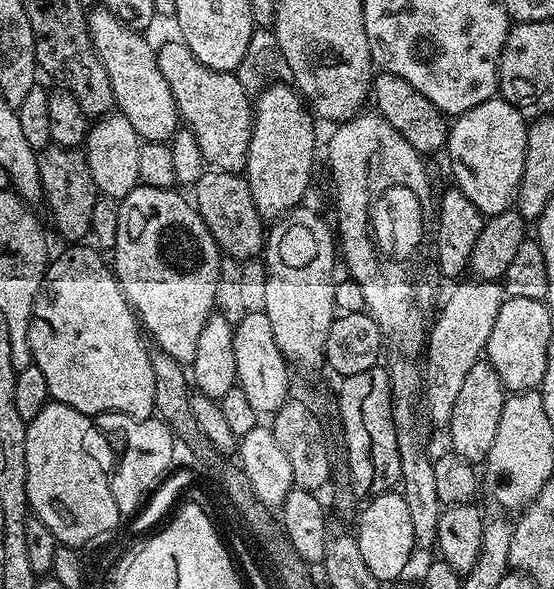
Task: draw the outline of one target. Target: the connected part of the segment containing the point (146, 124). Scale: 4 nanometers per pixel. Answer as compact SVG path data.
M93 7L87 13L87 18L94 50L102 66L106 66L106 74L110 74L110 90L114 90L119 115L124 116L130 126L134 126L141 141L159 144L171 141L182 121L170 90L170 82L166 82L162 70L158 70L154 44L147 40L144 32L136 32L122 23L109 8Z

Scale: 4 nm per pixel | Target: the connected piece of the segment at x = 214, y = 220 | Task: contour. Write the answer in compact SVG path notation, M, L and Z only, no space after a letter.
M206 170L194 186L196 200L194 207L200 213L202 222L210 230L216 245L224 256L241 262L249 262L261 255L266 243L266 221L254 206L254 194L250 194L247 176L240 172Z

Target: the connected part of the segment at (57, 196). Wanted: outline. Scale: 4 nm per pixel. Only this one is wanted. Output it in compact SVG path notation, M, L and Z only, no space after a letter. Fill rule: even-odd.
M48 146L39 153L38 174L42 182L42 204L48 207L56 232L64 242L80 242L91 233L91 214L98 197L94 178L83 151L74 148ZM85 235L85 237L84 237Z

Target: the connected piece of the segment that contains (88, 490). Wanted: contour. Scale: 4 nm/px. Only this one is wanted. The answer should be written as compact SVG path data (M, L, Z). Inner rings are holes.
M49 402L46 406L42 406L42 410L38 410L38 418L27 421L26 424L26 494L28 495L29 509L34 513L35 519L41 520L46 526L50 526L50 530L54 534L54 538L64 546L81 546L80 544L88 544L91 540L96 540L99 536L104 536L107 532L112 532L116 528L116 523L122 520L118 506L114 506L114 494L112 493L112 481L109 473L104 472L104 468L100 465L100 460L94 453L88 449L88 431L93 431L94 424L89 417L84 416L78 410L74 410L65 404L57 404Z

